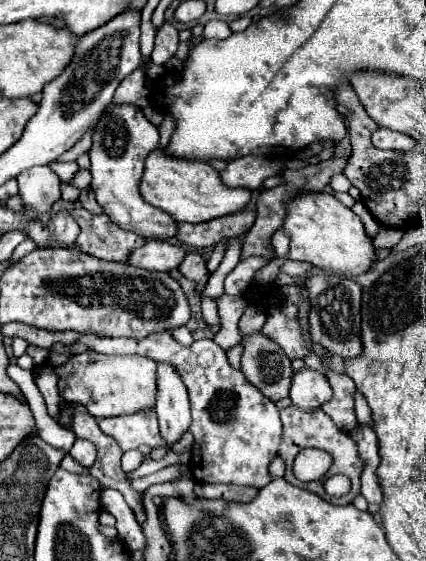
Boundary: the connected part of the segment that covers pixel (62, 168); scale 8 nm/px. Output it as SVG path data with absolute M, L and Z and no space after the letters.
M54 161L48 165L58 177L62 183L68 183L74 179L74 175L78 173L78 165L76 163L60 163L60 161Z

